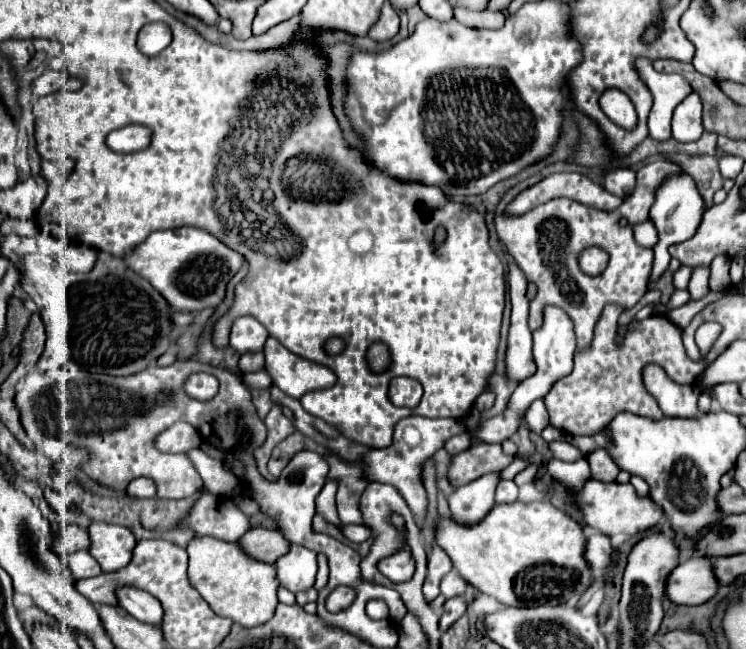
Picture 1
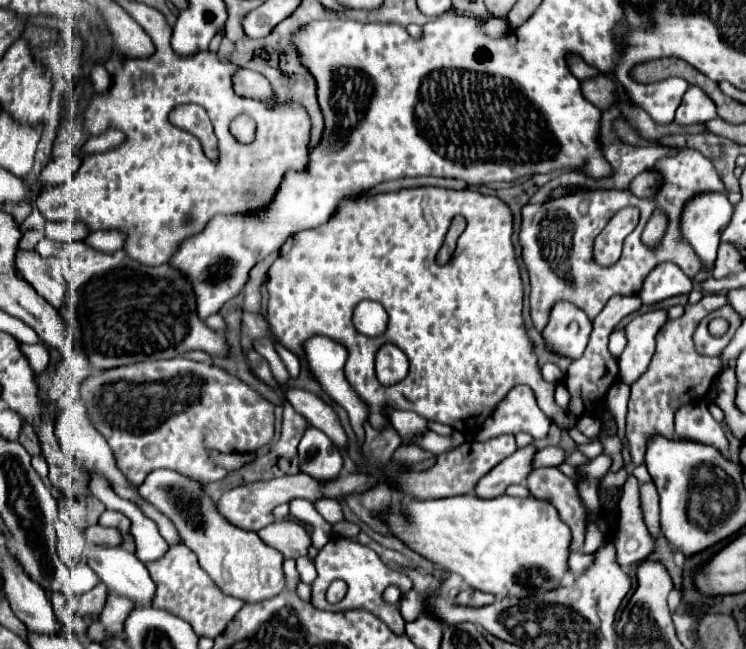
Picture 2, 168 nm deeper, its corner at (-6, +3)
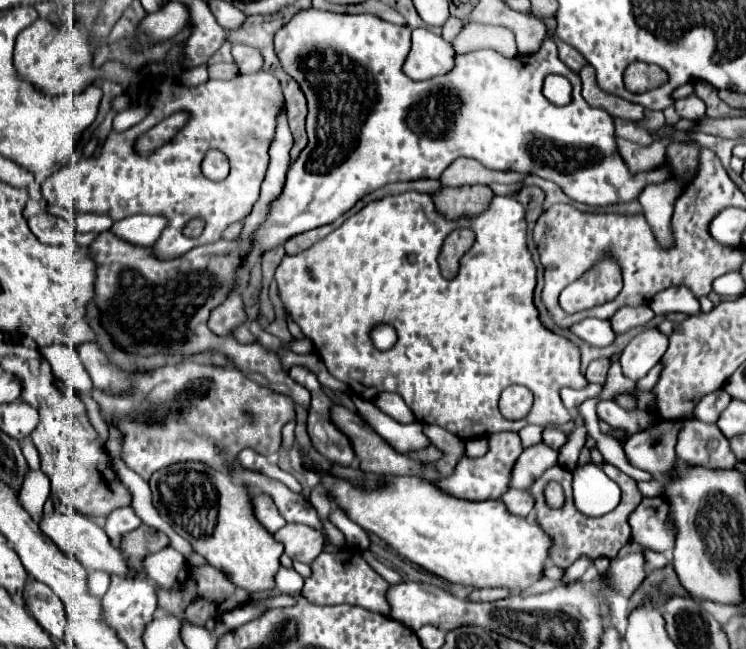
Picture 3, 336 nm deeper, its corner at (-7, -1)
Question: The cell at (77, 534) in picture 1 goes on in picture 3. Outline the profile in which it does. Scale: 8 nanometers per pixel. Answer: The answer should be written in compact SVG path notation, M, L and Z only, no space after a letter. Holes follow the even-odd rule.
M140 525L138 529L124 533L120 537L118 549L130 561L142 561L146 555L160 551L168 545L168 537L148 525Z

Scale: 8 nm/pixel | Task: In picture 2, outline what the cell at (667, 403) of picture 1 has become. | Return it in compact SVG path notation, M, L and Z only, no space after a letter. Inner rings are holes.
M699 401L699 405L681 407L675 413L675 437L683 441L697 441L697 443L713 445L721 453L727 451L729 447L729 441L721 425L711 417L703 401Z

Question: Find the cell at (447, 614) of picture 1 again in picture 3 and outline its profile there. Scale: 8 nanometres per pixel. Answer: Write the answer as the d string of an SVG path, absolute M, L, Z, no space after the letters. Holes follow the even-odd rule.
M474 589L468 595L468 599L476 601L476 603L484 603L484 601L498 601L498 599L504 599L508 595L510 595L508 589Z

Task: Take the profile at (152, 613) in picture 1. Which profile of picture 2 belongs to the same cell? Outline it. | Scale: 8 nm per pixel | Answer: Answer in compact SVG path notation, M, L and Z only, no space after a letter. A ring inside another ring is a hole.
M85 543L85 561L101 577L109 591L133 599L137 605L151 605L155 583L147 567L123 547L101 547Z

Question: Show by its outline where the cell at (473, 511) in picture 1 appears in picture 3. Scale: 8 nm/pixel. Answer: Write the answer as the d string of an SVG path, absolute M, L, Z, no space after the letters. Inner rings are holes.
M546 443L532 445L522 451L516 467L512 467L512 489L528 489L548 467L556 465L558 451Z

